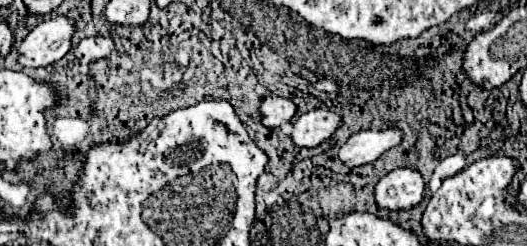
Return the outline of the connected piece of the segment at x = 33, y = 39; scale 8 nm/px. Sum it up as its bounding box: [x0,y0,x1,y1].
[19,16,75,68]

